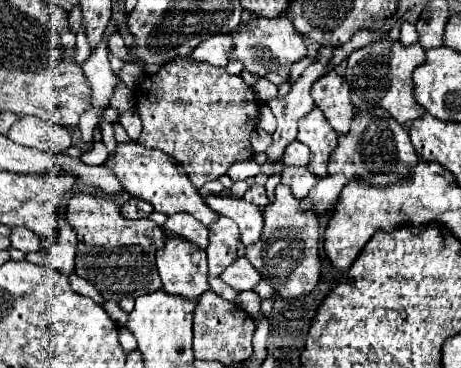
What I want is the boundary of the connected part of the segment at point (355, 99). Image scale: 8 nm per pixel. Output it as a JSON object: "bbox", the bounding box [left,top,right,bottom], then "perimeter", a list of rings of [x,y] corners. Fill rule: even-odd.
{"bbox":[345,35,425,123],"perimeter":[[[389,35],[369,43],[353,51],[347,59],[345,79],[351,85],[351,103],[357,109],[373,109],[375,105],[387,109],[399,123],[417,119],[423,115],[423,107],[415,99],[413,87],[413,71],[415,67],[425,63],[425,51],[419,43],[415,45],[401,45],[401,41],[393,41]]]}

